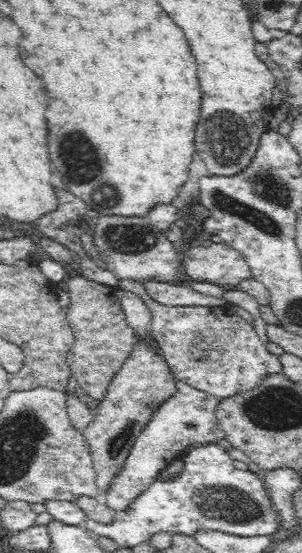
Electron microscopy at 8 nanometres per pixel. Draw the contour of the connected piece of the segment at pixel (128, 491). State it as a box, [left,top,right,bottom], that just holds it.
[102,382,226,514]

